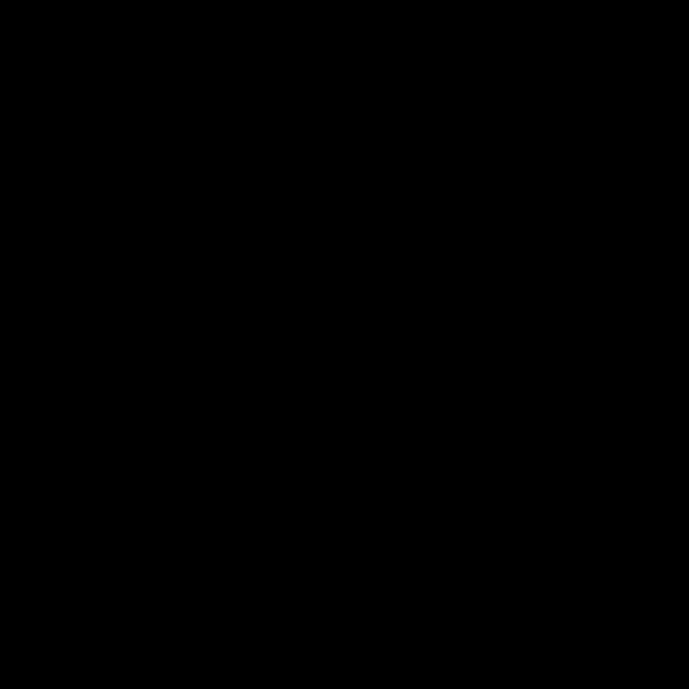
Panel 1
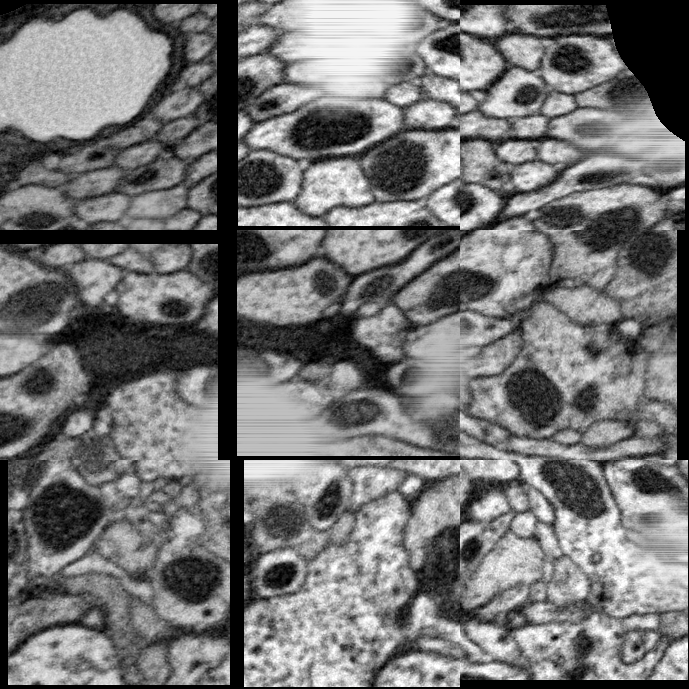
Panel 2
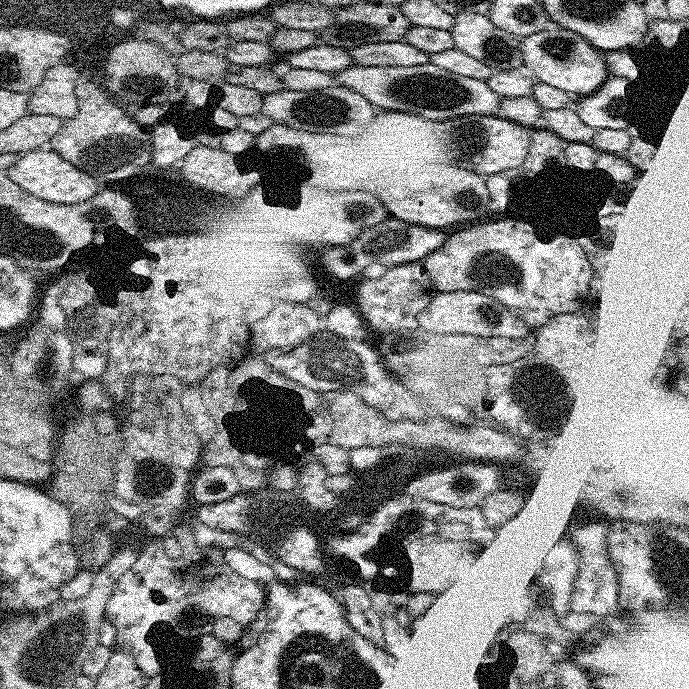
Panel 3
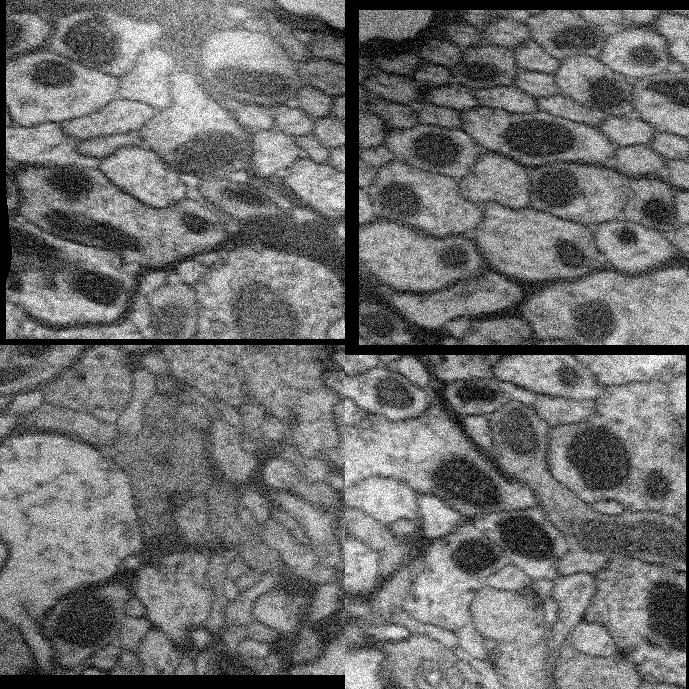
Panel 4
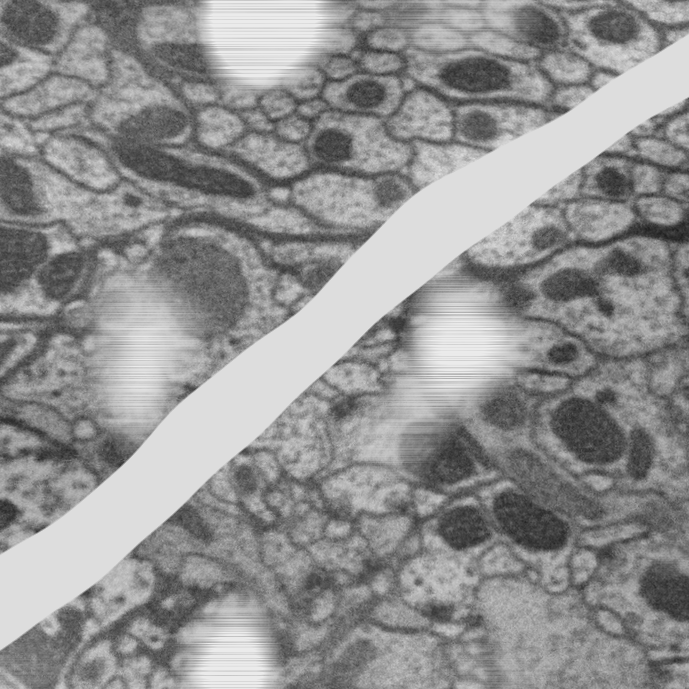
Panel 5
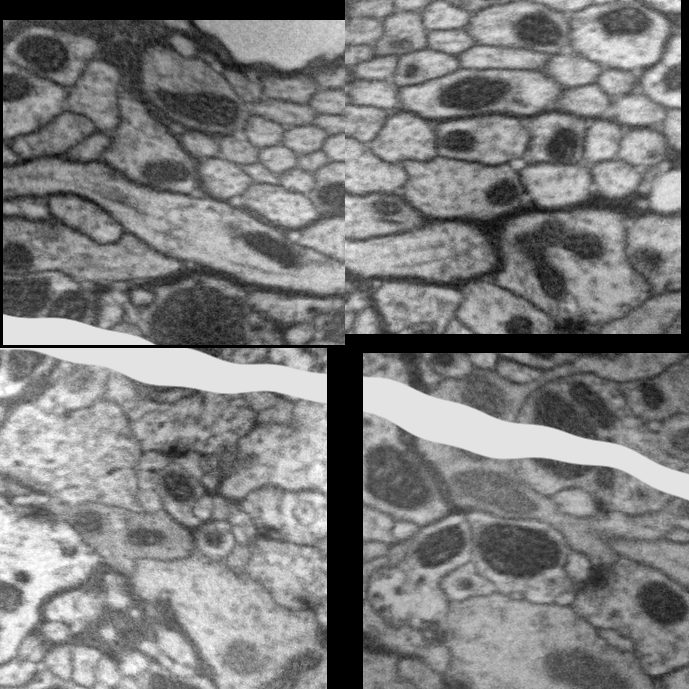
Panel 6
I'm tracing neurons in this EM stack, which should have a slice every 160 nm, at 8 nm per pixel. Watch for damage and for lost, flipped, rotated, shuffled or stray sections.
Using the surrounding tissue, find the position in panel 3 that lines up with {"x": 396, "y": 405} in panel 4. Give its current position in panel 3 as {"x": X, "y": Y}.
{"x": 337, "y": 370}

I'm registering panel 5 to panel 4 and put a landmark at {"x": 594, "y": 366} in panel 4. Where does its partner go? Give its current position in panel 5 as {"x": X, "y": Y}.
{"x": 569, "y": 334}

